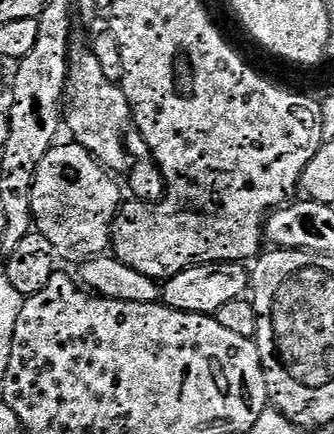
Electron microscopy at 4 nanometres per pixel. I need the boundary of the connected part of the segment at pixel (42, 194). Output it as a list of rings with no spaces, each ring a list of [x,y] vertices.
[[[55,144],[40,160],[32,184],[32,216],[37,233],[52,244],[55,255],[81,264],[105,255],[112,246],[114,219],[123,205],[123,187],[113,173],[97,162],[82,146]]]

